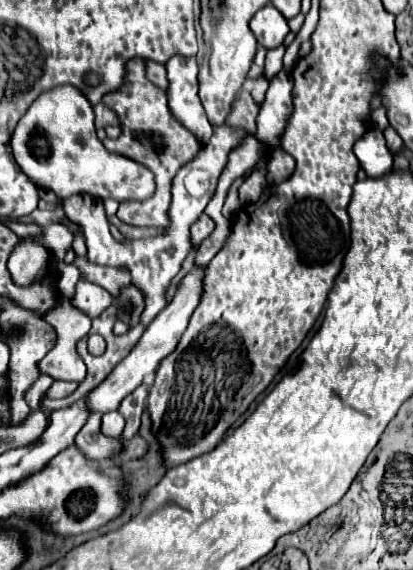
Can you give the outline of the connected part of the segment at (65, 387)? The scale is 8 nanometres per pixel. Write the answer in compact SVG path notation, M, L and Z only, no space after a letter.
M53 381L53 385L47 389L47 397L63 399L63 397L71 395L71 391L75 391L77 387L79 387L79 383L75 383L75 381Z

